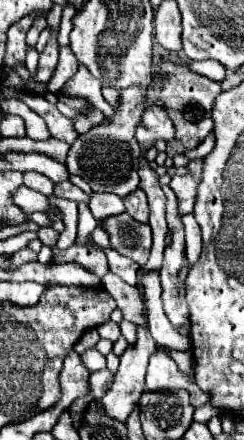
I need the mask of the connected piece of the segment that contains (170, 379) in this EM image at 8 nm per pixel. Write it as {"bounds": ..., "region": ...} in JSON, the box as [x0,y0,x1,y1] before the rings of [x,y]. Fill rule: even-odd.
{"bounds":[145,350,210,408],"region":[[[157,350],[149,360],[145,384],[147,384],[149,392],[187,390],[190,393],[190,402],[195,408],[208,402],[210,397],[208,391],[201,390],[193,380],[189,380],[185,374],[181,374],[177,364],[171,360],[171,356],[161,350]]]}

